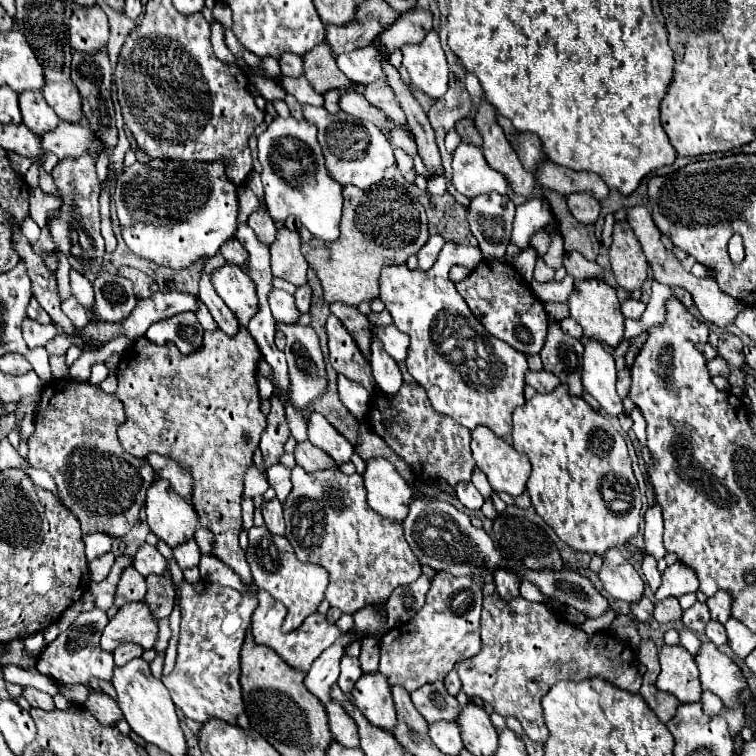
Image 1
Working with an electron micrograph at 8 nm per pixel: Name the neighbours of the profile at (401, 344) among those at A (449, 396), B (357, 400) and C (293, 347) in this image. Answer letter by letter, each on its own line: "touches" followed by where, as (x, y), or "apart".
A: touches (407, 336)
B: apart
C: apart

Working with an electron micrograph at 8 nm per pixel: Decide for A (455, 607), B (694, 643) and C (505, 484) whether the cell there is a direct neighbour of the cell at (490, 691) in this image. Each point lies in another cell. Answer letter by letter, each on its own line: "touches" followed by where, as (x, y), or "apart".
A: touches (480, 636)
B: apart
C: apart

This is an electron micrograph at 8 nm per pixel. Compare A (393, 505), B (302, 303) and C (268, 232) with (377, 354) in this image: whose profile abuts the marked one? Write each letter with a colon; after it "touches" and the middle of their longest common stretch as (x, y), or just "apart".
A: apart
B: apart
C: apart

